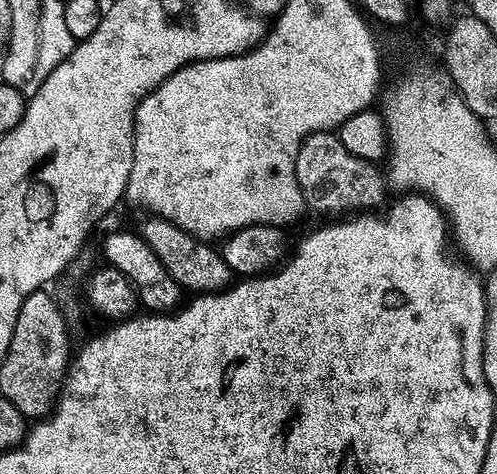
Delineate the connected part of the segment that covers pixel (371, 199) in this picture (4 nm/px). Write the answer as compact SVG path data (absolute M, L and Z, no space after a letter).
M324 131L321 133L310 133L310 135L303 140L301 143L301 147L297 151L297 183L301 187L301 191L303 192L304 202L308 206L311 205L315 209L351 209L347 211L369 211L375 207L375 204L378 203L379 200L383 197L383 181L385 185L385 177L378 173L376 166L372 164L370 161L366 161L365 159L357 159L357 155L349 155L349 151L345 151L345 147L341 143L341 139L334 132Z

